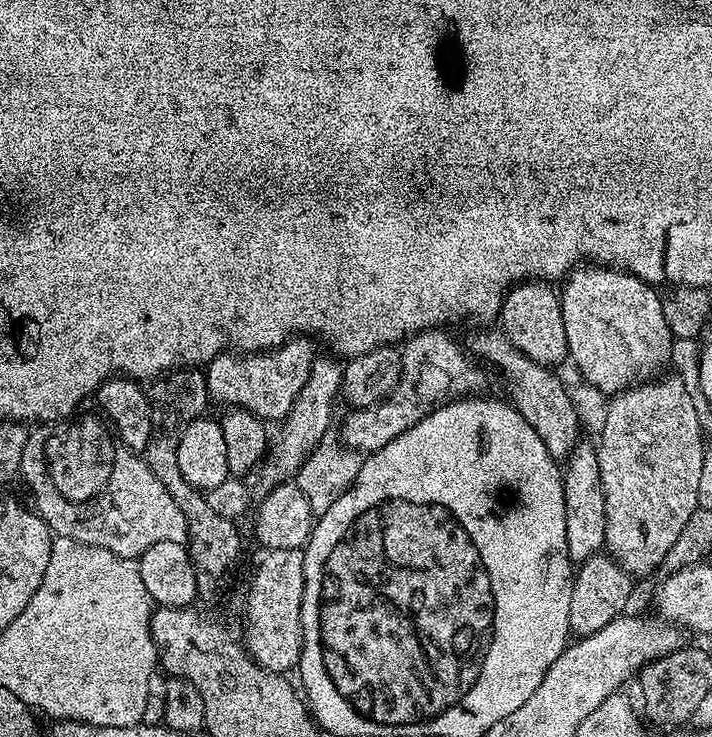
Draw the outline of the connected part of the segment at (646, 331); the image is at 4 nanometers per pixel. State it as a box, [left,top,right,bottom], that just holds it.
[558,266,674,394]

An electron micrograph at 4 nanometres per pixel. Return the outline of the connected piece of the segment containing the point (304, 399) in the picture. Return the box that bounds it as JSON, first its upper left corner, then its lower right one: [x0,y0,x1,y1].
[258,354,344,490]

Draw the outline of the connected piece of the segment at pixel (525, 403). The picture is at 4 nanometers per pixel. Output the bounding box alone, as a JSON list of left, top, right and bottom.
[466,331,580,462]

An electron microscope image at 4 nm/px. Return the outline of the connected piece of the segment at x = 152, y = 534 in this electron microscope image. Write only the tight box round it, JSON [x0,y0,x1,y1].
[19,411,187,560]

